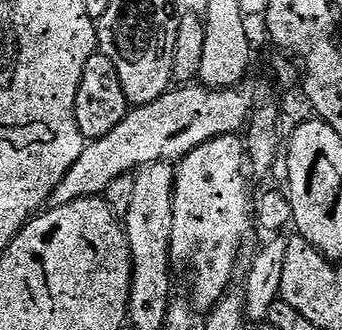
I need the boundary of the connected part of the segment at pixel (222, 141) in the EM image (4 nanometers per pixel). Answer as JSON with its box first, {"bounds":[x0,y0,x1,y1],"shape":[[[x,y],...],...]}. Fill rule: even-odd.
{"bounds":[170,134,256,310],"shape":[[[238,134],[233,136],[218,136],[216,139],[210,140],[206,144],[201,144],[199,148],[193,148],[187,156],[182,157],[180,163],[177,165],[174,190],[174,218],[170,246],[173,259],[175,261],[177,261],[177,259],[187,260],[187,262],[190,263],[191,270],[194,271],[194,302],[192,301],[192,304],[195,309],[205,308],[205,310],[211,310],[217,307],[217,305],[225,299],[231,291],[230,283],[234,280],[234,271],[238,268],[238,255],[241,254],[242,247],[244,247],[254,236],[254,226],[256,230],[256,220],[254,224],[254,208],[256,212],[256,200],[253,200],[253,198],[250,197],[250,180],[246,177],[246,170],[248,172],[247,148],[243,137]]]}

